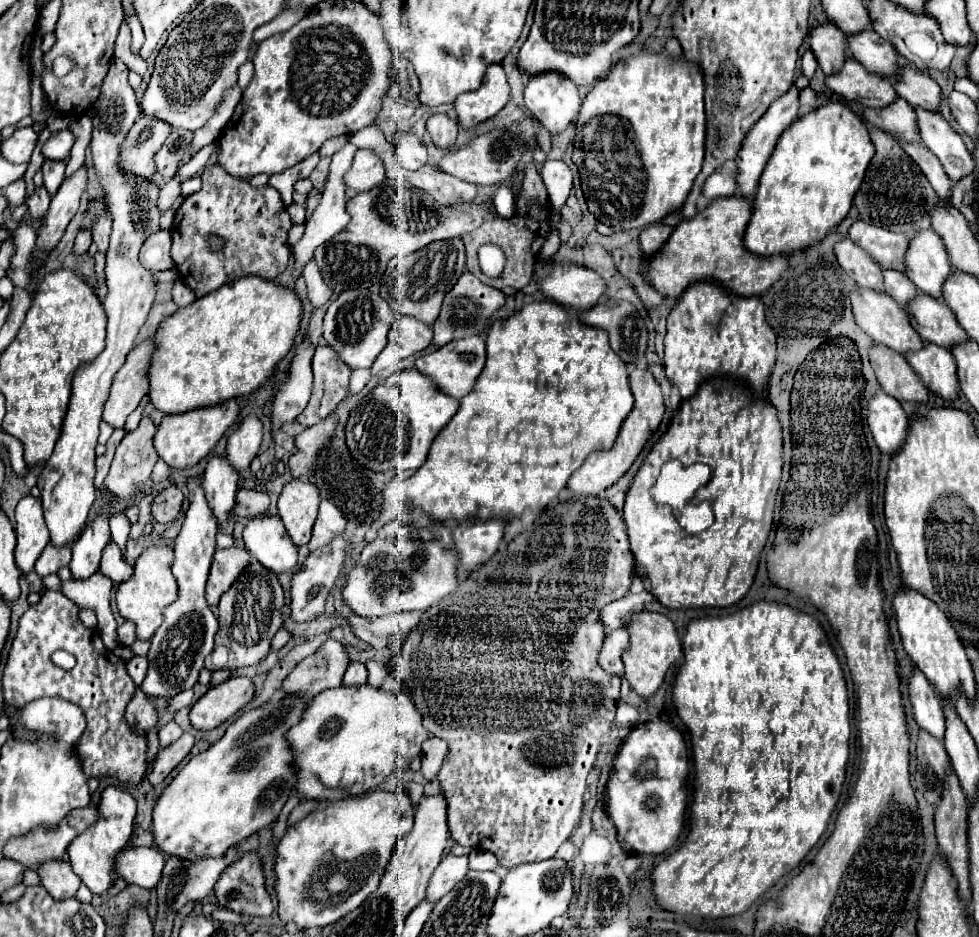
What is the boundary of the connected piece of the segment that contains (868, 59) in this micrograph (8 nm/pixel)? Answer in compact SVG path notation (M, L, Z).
M871 28L847 34L847 48L851 56L869 72L879 72L881 76L895 78L895 72L899 70L897 52Z

